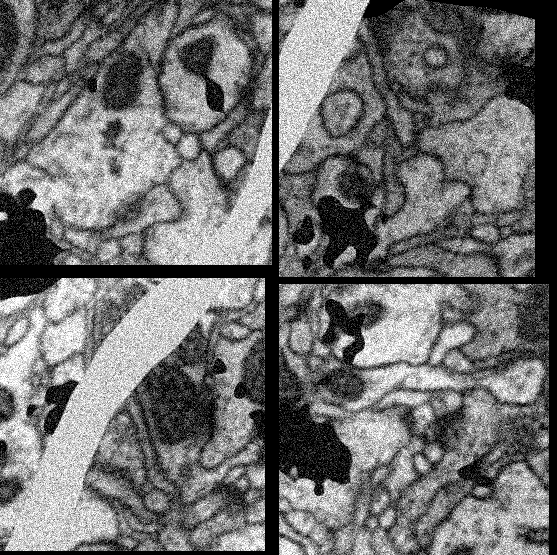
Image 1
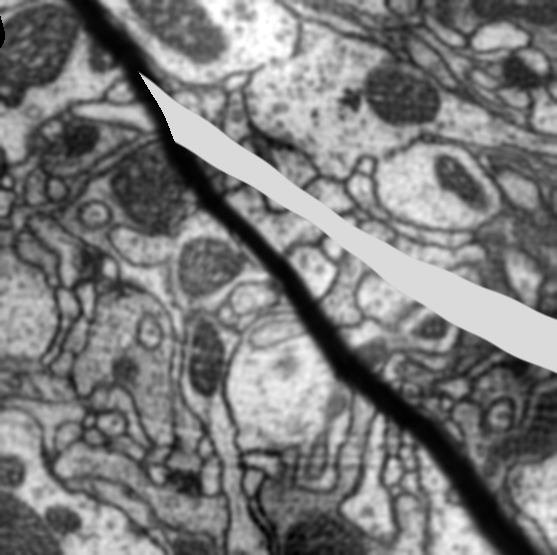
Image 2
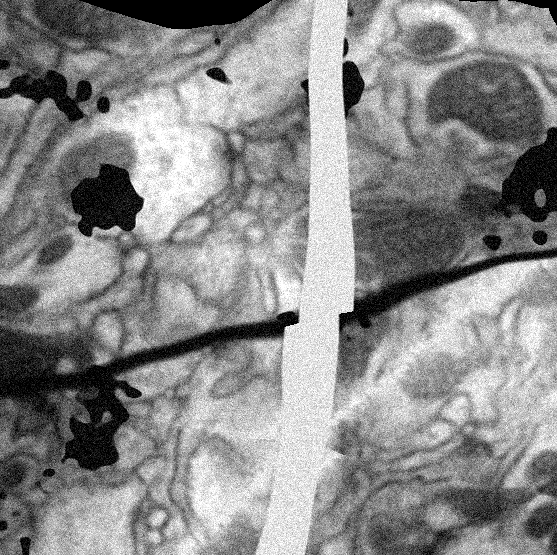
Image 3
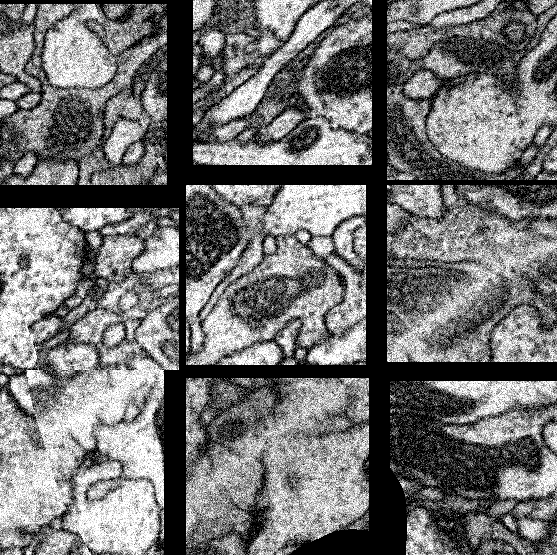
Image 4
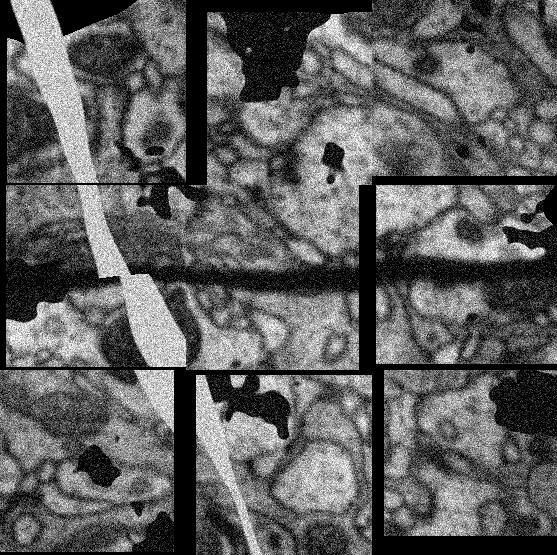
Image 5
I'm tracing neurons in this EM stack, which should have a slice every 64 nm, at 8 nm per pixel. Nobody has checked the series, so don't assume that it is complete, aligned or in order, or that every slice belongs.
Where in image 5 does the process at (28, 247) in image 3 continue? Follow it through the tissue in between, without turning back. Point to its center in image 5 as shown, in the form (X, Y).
(473, 200)

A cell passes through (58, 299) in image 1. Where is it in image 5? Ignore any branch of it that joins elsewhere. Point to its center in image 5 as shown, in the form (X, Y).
(251, 179)

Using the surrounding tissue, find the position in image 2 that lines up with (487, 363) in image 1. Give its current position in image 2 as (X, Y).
(256, 513)

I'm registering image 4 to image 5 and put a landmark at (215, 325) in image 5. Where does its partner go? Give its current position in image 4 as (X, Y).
(136, 412)

